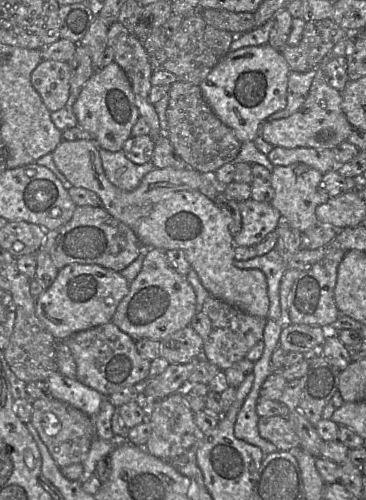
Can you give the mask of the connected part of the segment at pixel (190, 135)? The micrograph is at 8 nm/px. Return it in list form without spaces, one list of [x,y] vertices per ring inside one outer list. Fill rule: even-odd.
[[[183,81],[173,83],[169,91],[166,117],[168,137],[175,151],[193,169],[201,173],[215,173],[224,164],[234,162],[239,154],[242,143],[233,130],[214,114],[199,85]]]

